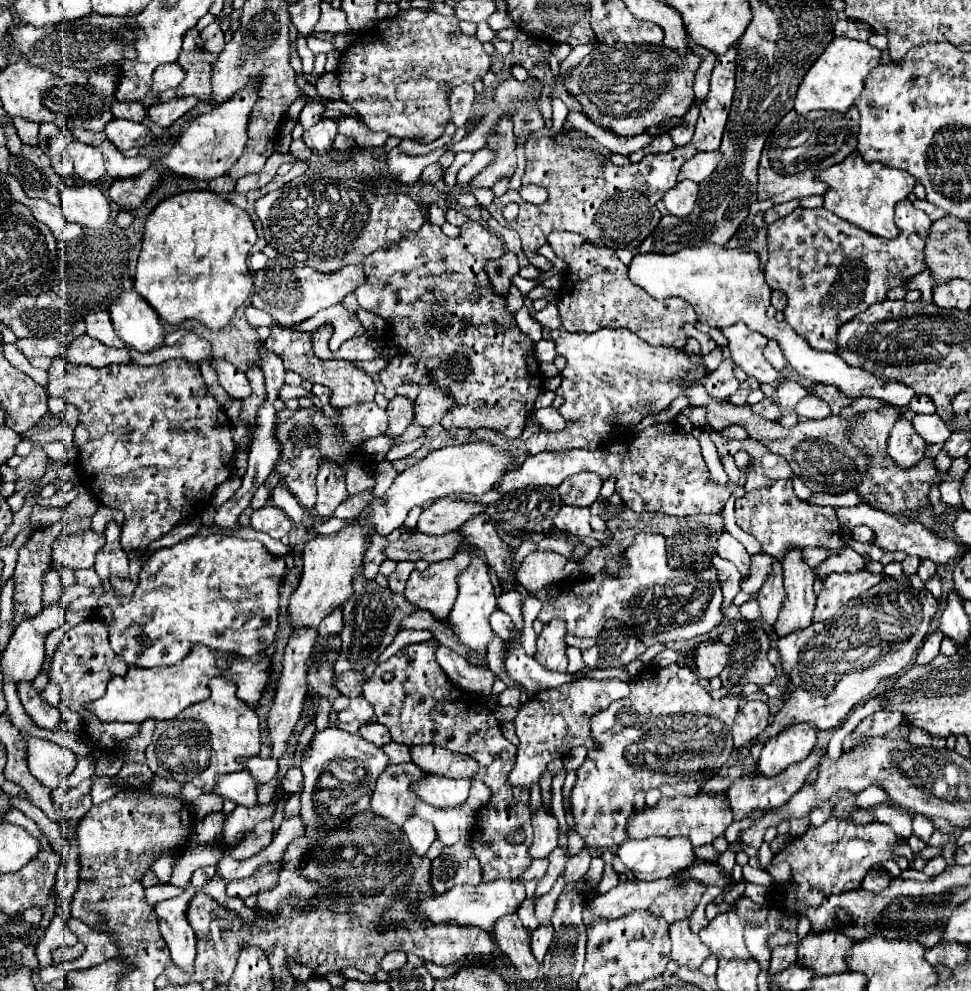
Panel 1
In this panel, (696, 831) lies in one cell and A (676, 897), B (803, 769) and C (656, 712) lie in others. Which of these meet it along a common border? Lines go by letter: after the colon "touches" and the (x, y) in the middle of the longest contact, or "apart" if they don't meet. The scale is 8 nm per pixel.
A: apart
B: touches (728, 805)
C: touches (681, 795)

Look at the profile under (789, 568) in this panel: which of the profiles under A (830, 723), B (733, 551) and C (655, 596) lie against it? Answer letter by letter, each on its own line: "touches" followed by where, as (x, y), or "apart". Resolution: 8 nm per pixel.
A: touches (797, 630)
B: apart
C: apart

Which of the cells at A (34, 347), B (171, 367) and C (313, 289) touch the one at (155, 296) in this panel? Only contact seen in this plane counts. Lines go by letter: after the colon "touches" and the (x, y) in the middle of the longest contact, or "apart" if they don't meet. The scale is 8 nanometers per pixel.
A: apart
B: apart
C: touches (252, 287)

